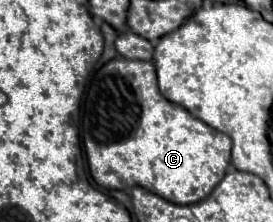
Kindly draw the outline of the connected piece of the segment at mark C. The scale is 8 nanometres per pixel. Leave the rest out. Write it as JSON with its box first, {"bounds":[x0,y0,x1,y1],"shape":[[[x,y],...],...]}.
{"bounds":[82,55,232,205],"shape":[[[120,55],[102,65],[84,89],[82,141],[90,173],[100,187],[124,191],[134,185],[140,185],[164,197],[166,201],[180,205],[202,201],[212,193],[212,189],[226,175],[232,151],[232,139],[228,135],[212,129],[192,113],[188,113],[184,107],[162,97],[162,93],[158,91],[156,67],[152,61],[130,61]]]}

